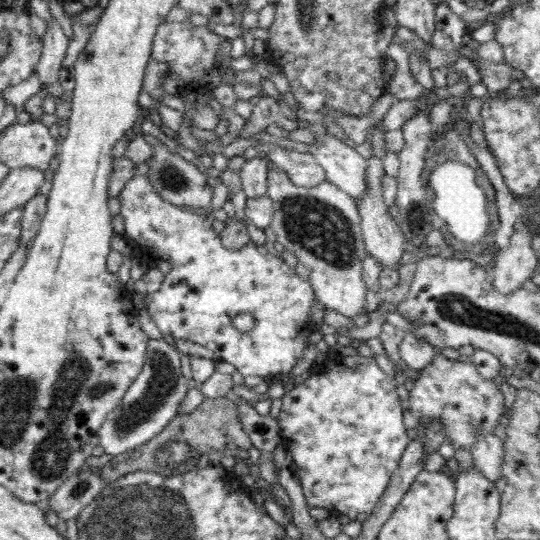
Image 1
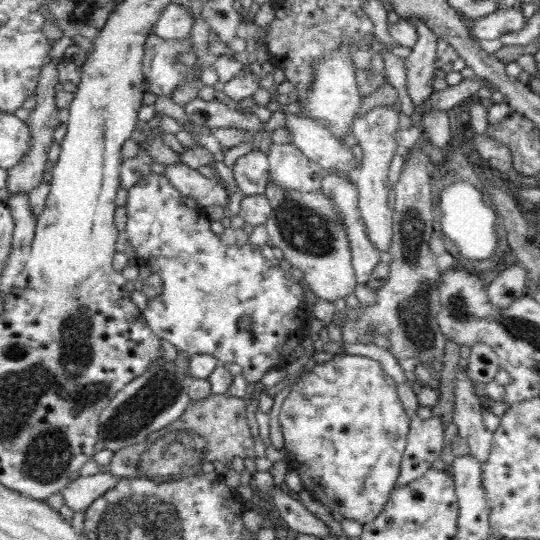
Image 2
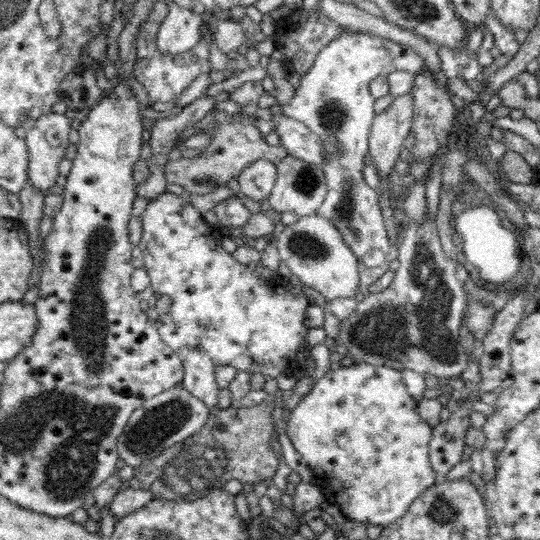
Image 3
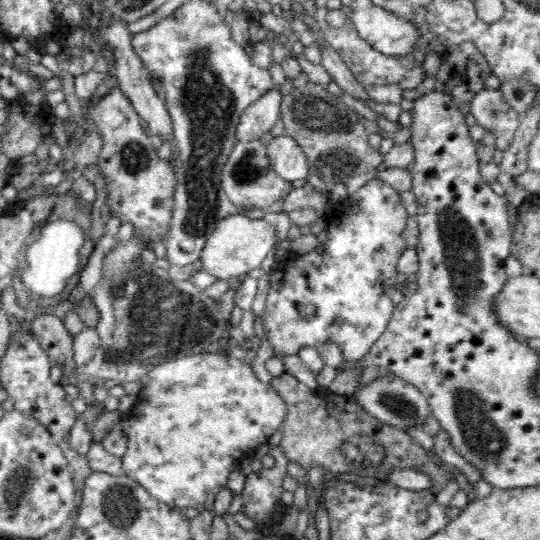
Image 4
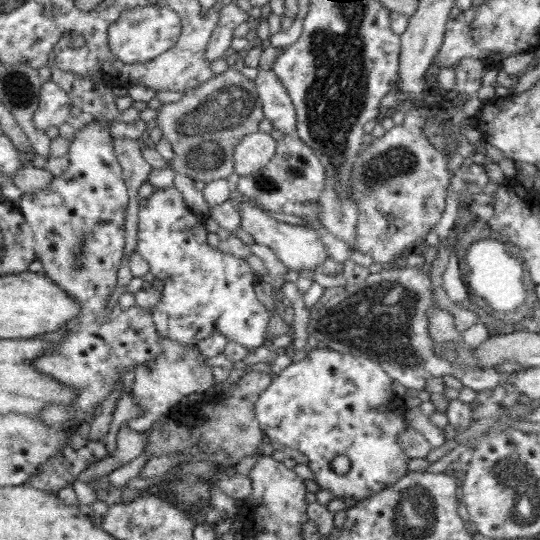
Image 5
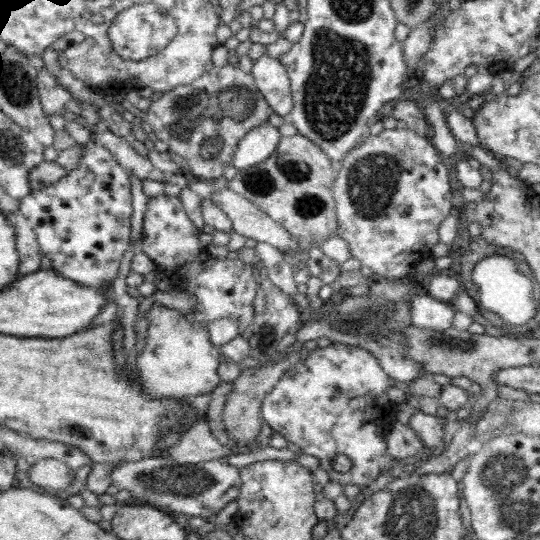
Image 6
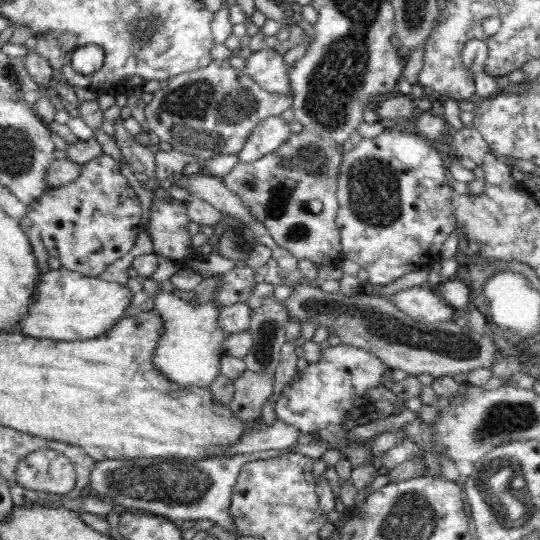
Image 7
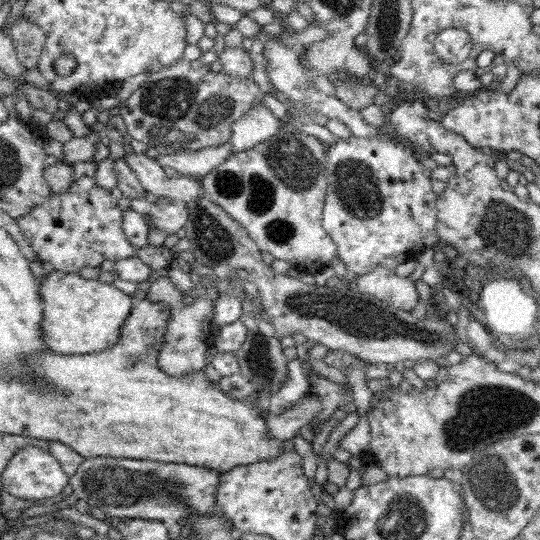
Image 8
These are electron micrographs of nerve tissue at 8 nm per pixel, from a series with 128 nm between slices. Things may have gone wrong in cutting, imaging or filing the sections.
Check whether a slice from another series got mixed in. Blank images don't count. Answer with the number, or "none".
none

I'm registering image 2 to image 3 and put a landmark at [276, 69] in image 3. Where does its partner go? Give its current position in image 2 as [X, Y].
[271, 56]

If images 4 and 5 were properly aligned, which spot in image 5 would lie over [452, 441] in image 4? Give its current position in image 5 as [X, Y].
[87, 441]

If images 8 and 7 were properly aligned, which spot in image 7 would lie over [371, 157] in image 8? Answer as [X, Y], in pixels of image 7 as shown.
[391, 162]

